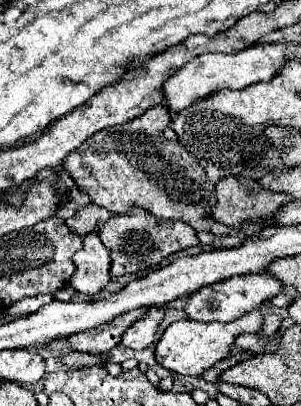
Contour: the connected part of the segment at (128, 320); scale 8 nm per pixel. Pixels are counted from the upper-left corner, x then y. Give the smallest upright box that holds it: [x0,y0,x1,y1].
[70,307,148,353]

